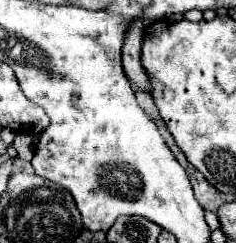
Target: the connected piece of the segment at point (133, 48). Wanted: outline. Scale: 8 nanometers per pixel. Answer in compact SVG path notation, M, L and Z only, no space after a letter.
M136 19L130 25L130 31L126 31L126 39L122 45L122 67L126 77L140 89L150 91L150 83L146 77L146 71L140 65L140 45L142 45L142 37L144 37L144 29L142 29L142 21Z

